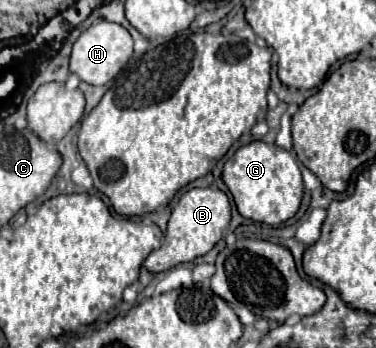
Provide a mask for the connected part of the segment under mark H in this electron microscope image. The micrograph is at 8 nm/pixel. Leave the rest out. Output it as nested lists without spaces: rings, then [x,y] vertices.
[[[101,19],[99,23],[95,23],[87,31],[83,31],[81,37],[75,41],[69,69],[71,69],[71,73],[79,75],[83,81],[87,81],[91,85],[105,85],[123,69],[123,65],[131,59],[131,55],[133,55],[131,33],[119,23]]]

